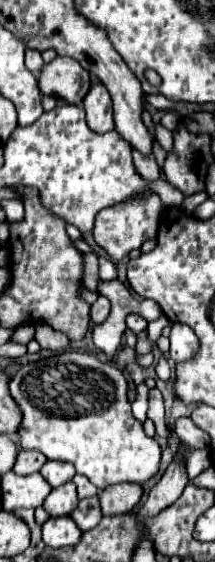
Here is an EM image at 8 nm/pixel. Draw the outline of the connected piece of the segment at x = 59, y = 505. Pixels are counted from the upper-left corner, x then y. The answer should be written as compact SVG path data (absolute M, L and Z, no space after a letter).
M66 482L58 488L54 488L44 502L44 510L50 516L68 516L70 510L74 510L74 506L78 504L78 496L76 496L76 486L74 482Z

